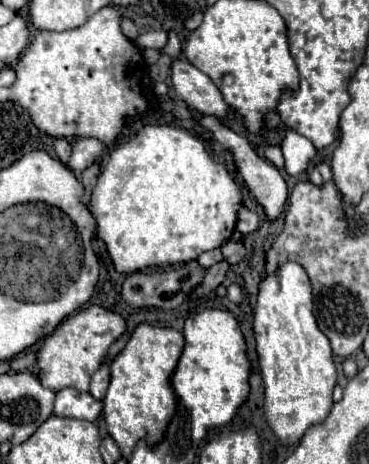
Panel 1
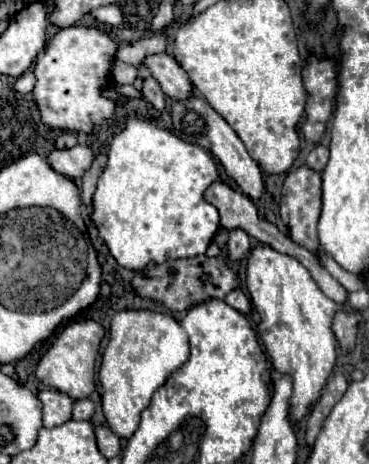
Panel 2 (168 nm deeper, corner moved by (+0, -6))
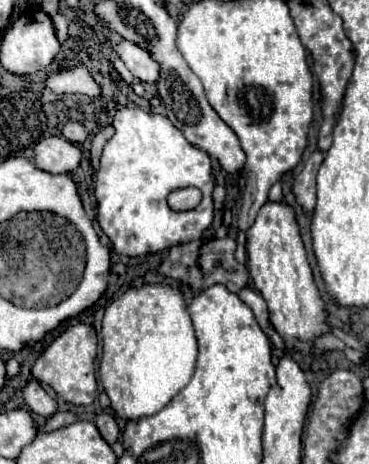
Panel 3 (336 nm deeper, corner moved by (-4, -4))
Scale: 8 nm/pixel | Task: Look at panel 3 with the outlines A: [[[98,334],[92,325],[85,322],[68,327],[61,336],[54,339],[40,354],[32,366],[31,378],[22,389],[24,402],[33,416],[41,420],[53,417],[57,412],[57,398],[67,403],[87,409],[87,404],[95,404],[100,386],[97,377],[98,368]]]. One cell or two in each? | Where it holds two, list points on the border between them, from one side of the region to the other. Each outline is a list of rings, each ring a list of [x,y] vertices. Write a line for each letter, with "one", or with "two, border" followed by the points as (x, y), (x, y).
A: two, border (33, 378), (37, 379), (57, 397)

